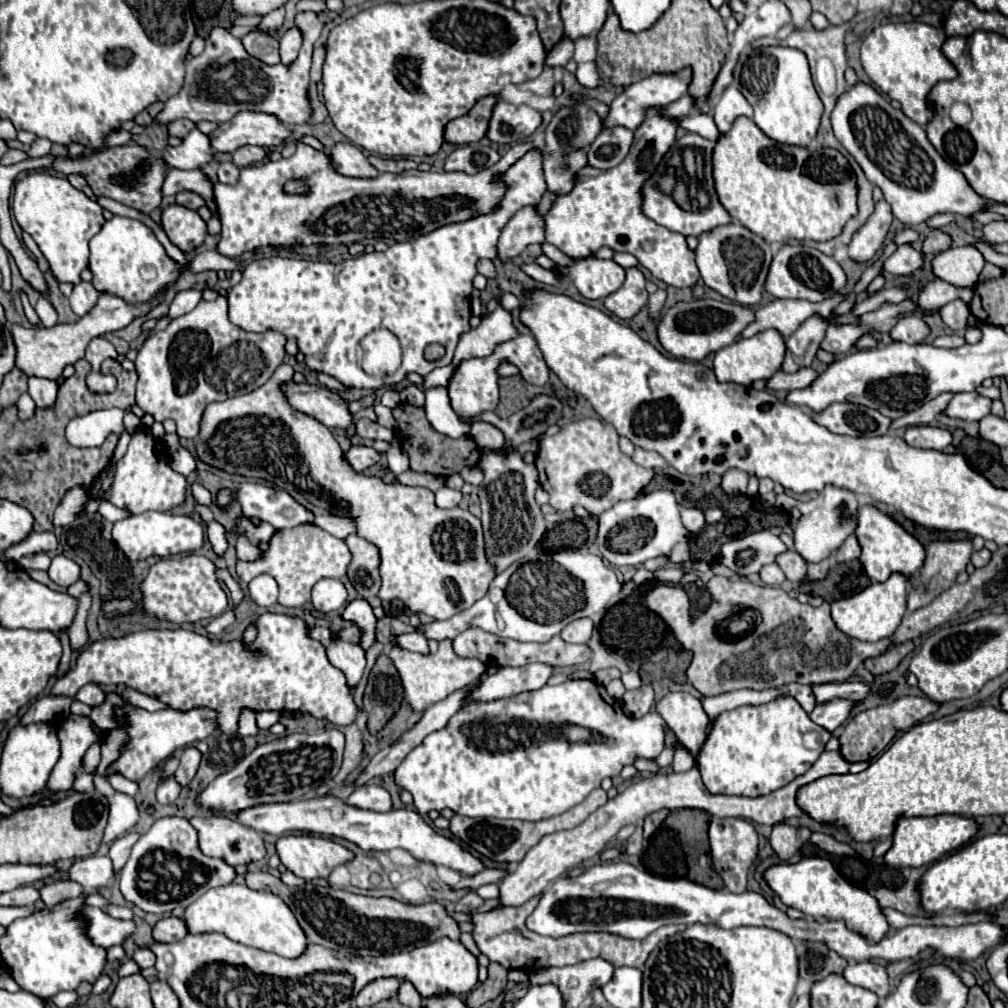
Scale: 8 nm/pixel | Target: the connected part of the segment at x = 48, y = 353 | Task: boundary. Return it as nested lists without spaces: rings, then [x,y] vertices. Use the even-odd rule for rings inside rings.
[[[165,290],[157,292],[157,296],[153,296],[153,300],[149,302],[129,304],[121,300],[119,296],[101,294],[99,302],[91,308],[91,312],[87,312],[77,324],[57,324],[53,328],[23,328],[19,324],[13,324],[11,334],[13,334],[15,348],[17,348],[17,368],[21,368],[27,376],[41,376],[41,378],[57,380],[67,364],[75,364],[79,358],[83,358],[85,346],[89,344],[91,338],[103,336],[107,332],[123,330],[135,318],[147,316],[155,306],[161,304],[163,296],[165,296]]]

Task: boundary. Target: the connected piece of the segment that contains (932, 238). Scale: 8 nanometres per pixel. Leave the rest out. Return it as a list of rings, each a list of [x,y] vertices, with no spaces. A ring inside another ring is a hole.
[[[931,230],[927,234],[927,238],[923,240],[923,254],[925,254],[925,266],[923,266],[923,270],[925,272],[933,272],[933,268],[931,268],[933,258],[937,254],[945,252],[947,248],[951,248],[951,236],[945,234],[945,232],[941,232],[941,230]]]

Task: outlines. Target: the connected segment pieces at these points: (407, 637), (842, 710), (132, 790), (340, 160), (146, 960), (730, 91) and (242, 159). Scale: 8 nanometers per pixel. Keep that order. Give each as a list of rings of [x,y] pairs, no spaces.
[[[419,632],[399,634],[399,636],[393,636],[391,640],[393,640],[393,644],[397,644],[399,648],[413,650],[413,652],[421,652],[421,654],[429,654],[427,640],[425,640],[425,636],[423,636],[423,634],[419,634]]]
[[[843,698],[825,702],[825,704],[817,704],[815,710],[809,714],[809,718],[811,718],[817,726],[825,728],[827,732],[835,732],[835,730],[847,720],[849,710],[851,710],[853,704],[855,704],[855,702],[843,700]]]
[[[105,776],[107,782],[117,790],[117,792],[123,792],[123,794],[137,794],[137,784],[131,782],[131,780],[125,780],[125,776]]]
[[[335,142],[335,146],[329,150],[329,160],[335,168],[335,172],[343,176],[361,176],[361,178],[373,178],[379,172],[369,164],[367,156],[349,142]]]
[[[139,948],[137,952],[135,952],[135,956],[133,956],[133,960],[141,966],[141,968],[153,968],[155,966],[155,956],[153,956],[153,952],[149,950],[149,948]]]
[[[727,86],[723,96],[719,98],[719,102],[715,104],[715,110],[713,110],[713,118],[715,118],[715,124],[717,124],[719,132],[721,134],[729,132],[735,118],[739,118],[739,116],[751,118],[753,108],[735,86]]]
[[[241,146],[239,150],[233,152],[233,162],[237,166],[249,166],[255,162],[261,162],[267,156],[267,152],[261,146]]]

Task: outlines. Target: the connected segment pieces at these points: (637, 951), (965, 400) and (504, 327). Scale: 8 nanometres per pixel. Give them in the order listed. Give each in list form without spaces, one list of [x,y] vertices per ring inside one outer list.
[[[539,896],[525,902],[523,906],[517,908],[495,908],[491,912],[479,914],[473,912],[471,914],[471,922],[473,922],[473,940],[477,944],[477,948],[491,960],[491,962],[499,962],[503,964],[507,970],[511,968],[523,968],[523,970],[539,970],[545,966],[567,966],[567,964],[577,964],[589,958],[605,958],[609,962],[613,962],[615,966],[633,966],[633,968],[641,968],[645,964],[645,960],[649,958],[651,950],[665,938],[685,930],[685,926],[681,924],[669,924],[669,926],[661,926],[659,930],[651,932],[647,938],[643,940],[629,940],[623,936],[613,936],[609,932],[583,932],[583,934],[569,934],[563,938],[549,938],[549,936],[541,936],[535,934],[531,930],[527,930],[525,926],[525,918],[533,912],[533,908],[537,906]]]
[[[963,392],[955,394],[949,402],[949,408],[945,408],[945,416],[961,418],[961,420],[981,420],[989,414],[991,400],[985,396],[979,396],[977,392]]]
[[[499,306],[491,314],[483,316],[481,324],[477,328],[473,328],[471,332],[461,336],[455,356],[453,356],[453,364],[457,366],[463,360],[491,356],[499,344],[509,342],[517,336],[519,336],[519,330],[513,324],[511,312],[505,310],[503,306]]]

